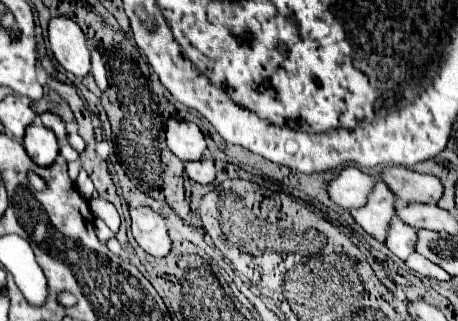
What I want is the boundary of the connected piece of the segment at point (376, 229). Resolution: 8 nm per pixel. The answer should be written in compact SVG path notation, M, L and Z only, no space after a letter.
M375 182L375 190L371 192L367 206L353 210L351 214L367 234L371 234L383 242L391 220L397 216L397 212L393 212L395 202L397 202L397 198L393 196L393 192L389 192L389 188L385 188L385 184Z

